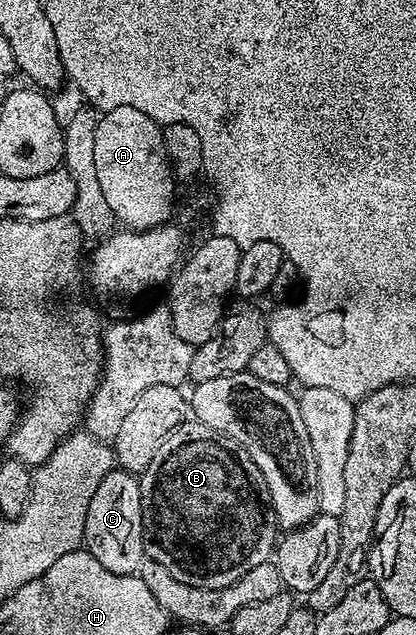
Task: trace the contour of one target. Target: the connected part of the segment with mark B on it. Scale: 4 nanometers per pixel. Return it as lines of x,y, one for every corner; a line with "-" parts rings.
178,433
171,435
169,446
140,475
146,558
164,565
164,569
168,569
176,581
184,581
184,585
224,589
244,577
248,569
267,562
275,554
280,528
274,520
268,485
245,451
231,449
214,437
186,439
182,443
180,436

